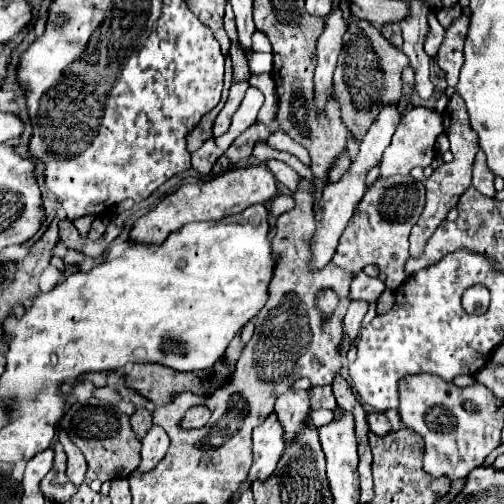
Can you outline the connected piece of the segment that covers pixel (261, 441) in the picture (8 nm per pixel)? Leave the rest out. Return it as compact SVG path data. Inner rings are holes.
M271 414L253 430L253 464L247 476L249 484L255 480L267 480L273 474L283 450L285 442L281 438L281 424L277 424L277 416Z

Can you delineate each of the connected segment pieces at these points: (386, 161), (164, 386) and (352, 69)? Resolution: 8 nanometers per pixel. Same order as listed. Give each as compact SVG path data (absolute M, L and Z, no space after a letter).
M414 107L408 110L403 115L403 120L393 136L393 142L389 144L389 148L383 154L383 160L379 164L381 176L409 174L411 168L415 168L415 166L421 166L421 168L429 166L433 162L433 158L437 156L435 140L441 132L443 132L443 124L441 124L441 116L437 112L424 107Z
M239 334L237 338L233 340L233 344L229 344L227 352L225 352L225 358L215 366L215 368L209 368L205 372L173 372L171 368L165 368L165 366L159 366L159 364L133 364L129 370L127 370L127 376L125 376L125 386L137 394L141 394L143 398L151 400L155 406L165 406L171 402L171 394L173 392L193 392L193 394L201 394L201 396L207 396L211 394L215 388L223 386L227 382L227 376L229 372L235 368L235 362L241 354L243 346L241 346L241 340L239 340Z
M353 18L343 36L343 50L333 76L333 92L341 104L341 118L355 138L361 138L369 130L369 124L373 124L379 110L389 104L389 100L401 98L401 72L407 66L409 58L389 44L373 24Z

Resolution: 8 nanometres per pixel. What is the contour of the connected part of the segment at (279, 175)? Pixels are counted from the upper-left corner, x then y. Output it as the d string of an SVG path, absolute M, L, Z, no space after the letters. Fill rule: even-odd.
M269 160L267 166L269 166L271 172L275 174L275 178L277 178L281 184L285 184L291 192L297 190L297 186L299 186L299 174L297 174L291 166L287 166L287 164L283 164L283 162L277 162L277 160Z

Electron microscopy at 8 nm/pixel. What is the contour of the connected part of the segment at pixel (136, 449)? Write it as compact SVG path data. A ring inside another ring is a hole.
M75 402L65 412L61 426L67 430L71 442L83 452L87 460L87 474L85 478L91 480L117 480L127 478L137 470L137 464L141 462L141 440L135 436L129 424L129 416L117 410L115 406L101 406L101 404L81 404Z

